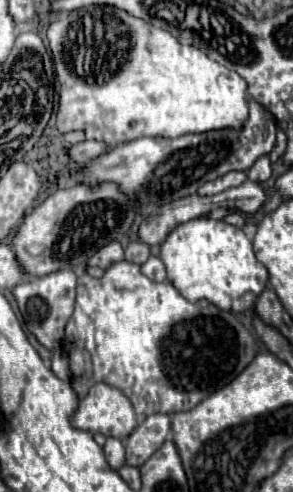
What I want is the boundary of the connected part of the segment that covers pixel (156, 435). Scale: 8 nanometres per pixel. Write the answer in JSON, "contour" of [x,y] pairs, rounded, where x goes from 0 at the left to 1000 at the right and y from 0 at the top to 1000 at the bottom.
{"contour":[[[567,841],[498,846],[430,890],[430,943],[478,951],[573,890],[580,850]]]}

